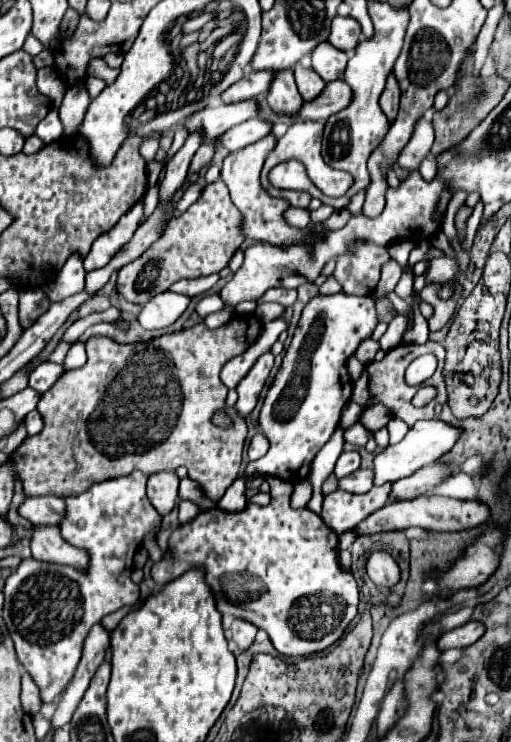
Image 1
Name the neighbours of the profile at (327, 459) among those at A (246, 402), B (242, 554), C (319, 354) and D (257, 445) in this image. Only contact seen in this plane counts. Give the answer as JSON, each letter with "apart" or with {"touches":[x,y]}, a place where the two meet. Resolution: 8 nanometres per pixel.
{"A":"apart","B":{"touches":[312,510]},"C":{"touches":[320,449]},"D":"apart"}

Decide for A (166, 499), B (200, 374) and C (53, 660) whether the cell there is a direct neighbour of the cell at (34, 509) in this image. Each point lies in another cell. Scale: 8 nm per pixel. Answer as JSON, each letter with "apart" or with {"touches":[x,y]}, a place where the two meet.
{"A":"apart","B":{"touches":[44,493]},"C":{"touches":[62,511]}}

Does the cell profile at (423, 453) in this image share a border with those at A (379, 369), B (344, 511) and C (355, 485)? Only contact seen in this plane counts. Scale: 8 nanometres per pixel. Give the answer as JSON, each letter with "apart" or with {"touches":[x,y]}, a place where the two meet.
{"A":{"touches":[423,419]},"B":{"touches":[382,484]},"C":{"touches":[372,477]}}

